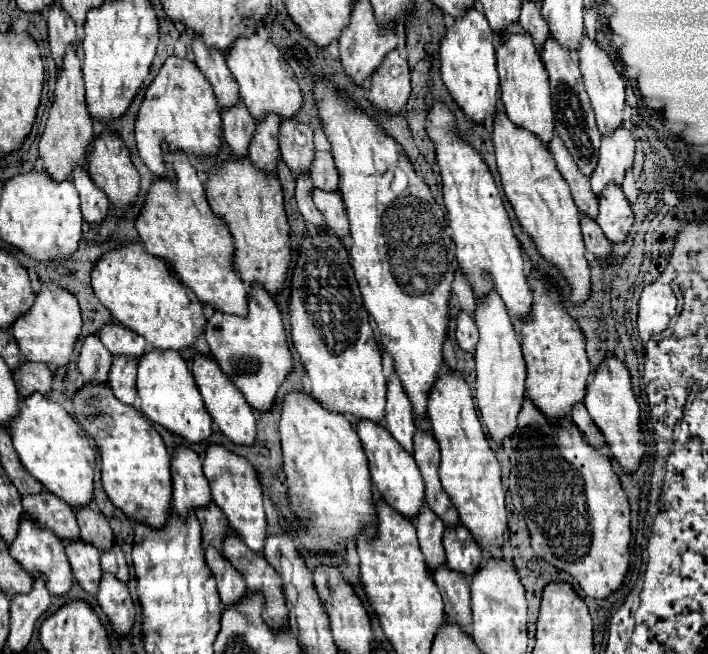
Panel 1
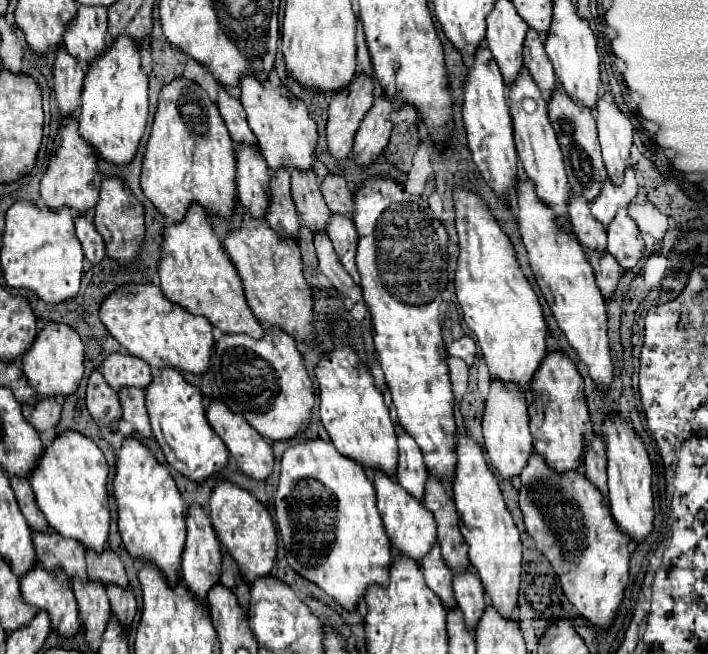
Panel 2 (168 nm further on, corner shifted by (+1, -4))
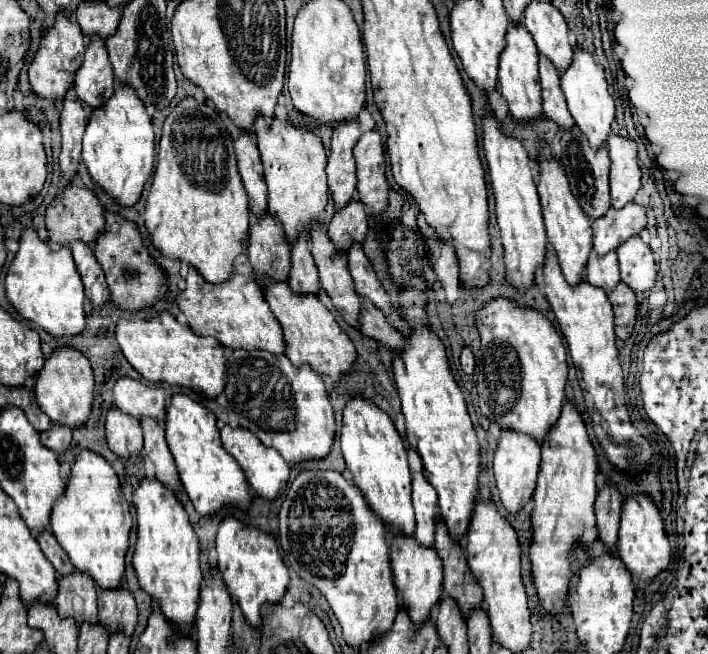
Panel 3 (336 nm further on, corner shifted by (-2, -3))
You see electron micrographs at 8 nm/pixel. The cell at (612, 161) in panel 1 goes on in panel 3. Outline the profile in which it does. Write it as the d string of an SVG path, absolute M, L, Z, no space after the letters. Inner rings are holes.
M637 203L623 207L623 211L613 211L611 207L605 217L593 221L593 253L603 257L609 251L615 251L629 237L641 235L645 227L647 217Z

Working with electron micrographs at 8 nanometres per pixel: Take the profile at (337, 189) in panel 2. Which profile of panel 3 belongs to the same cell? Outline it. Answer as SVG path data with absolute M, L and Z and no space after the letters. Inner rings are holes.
M357 199L351 201L345 209L335 211L333 221L329 225L329 237L335 243L335 249L343 253L347 253L353 243L363 245L367 231L369 231L367 213L363 203L359 203Z

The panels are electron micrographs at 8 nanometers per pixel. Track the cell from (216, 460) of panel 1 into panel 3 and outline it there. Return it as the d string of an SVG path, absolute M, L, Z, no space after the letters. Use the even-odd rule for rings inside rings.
M227 517L219 525L217 555L219 555L219 571L223 575L227 593L241 607L245 621L251 627L261 629L261 623L263 623L261 607L267 603L271 605L281 603L287 591L287 585L289 585L289 573L287 573L287 567L279 555L279 549L273 537L265 535L263 531L255 527L243 525L241 521L233 517Z

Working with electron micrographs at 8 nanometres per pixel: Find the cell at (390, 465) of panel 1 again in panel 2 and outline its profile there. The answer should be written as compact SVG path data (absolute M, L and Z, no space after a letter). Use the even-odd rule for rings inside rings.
M376 470L374 472L374 488L376 488L376 496L378 496L378 512L384 520L388 538L392 540L392 544L396 546L396 550L400 554L410 556L414 560L422 560L422 556L426 556L426 552L436 542L436 522L434 522L432 512L426 512L424 502L410 496L398 484L396 476L388 476L386 472Z

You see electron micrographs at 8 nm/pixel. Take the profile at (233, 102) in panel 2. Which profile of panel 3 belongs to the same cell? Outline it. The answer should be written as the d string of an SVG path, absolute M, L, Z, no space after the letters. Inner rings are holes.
M241 131L239 139L235 141L235 155L239 159L239 173L249 195L249 209L253 215L263 217L267 213L267 183L263 177L259 149L249 131Z

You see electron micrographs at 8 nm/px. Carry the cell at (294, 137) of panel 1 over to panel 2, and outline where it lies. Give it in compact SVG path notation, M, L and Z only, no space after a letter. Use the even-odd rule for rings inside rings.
M292 168L290 180L292 180L292 200L306 228L310 232L314 232L314 228L324 230L326 220L330 218L330 210L320 194L320 184L314 170Z

